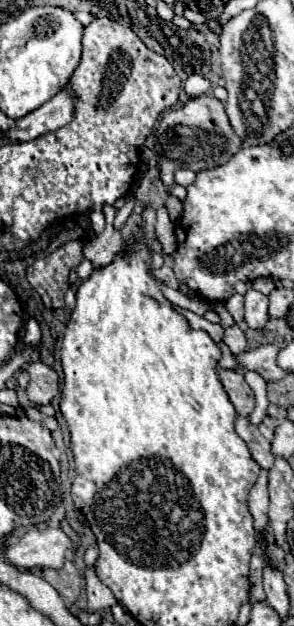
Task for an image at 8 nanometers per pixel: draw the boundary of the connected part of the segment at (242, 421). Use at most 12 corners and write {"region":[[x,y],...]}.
{"region":[[266,417],[252,427],[236,419],[236,433],[248,443],[252,459],[268,471],[274,465],[270,441],[274,421]]}

